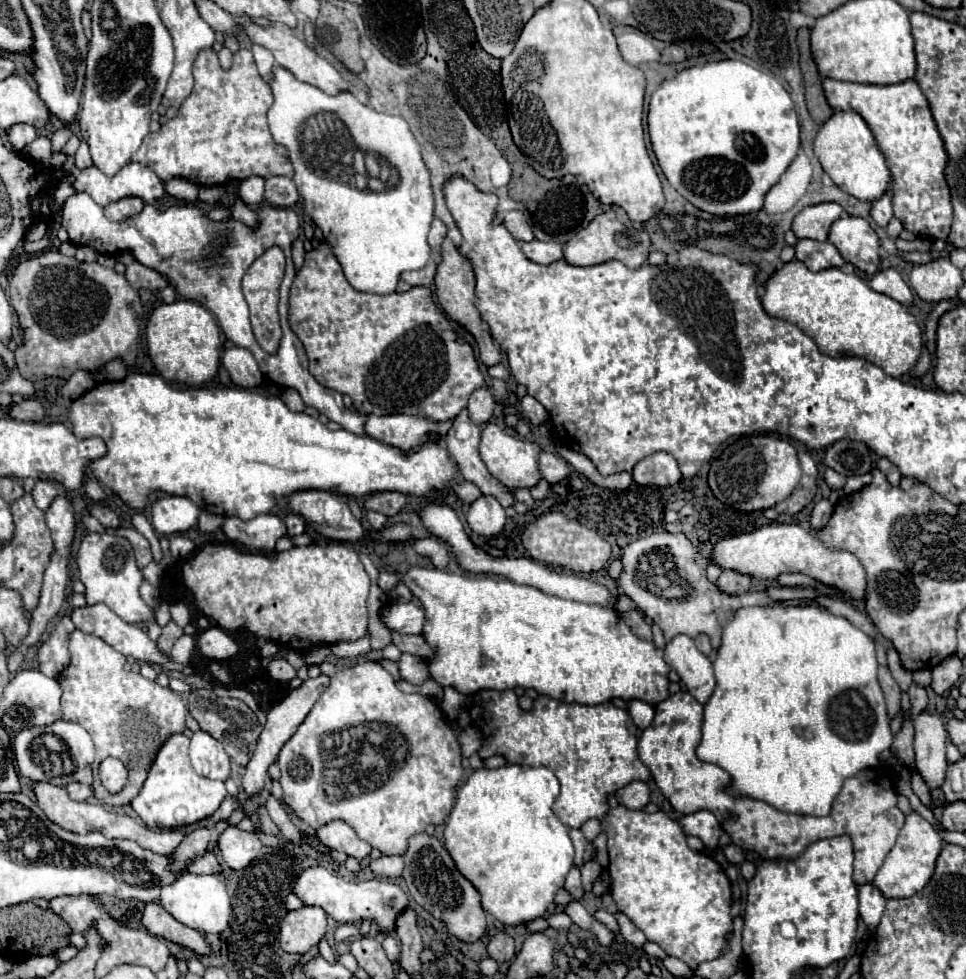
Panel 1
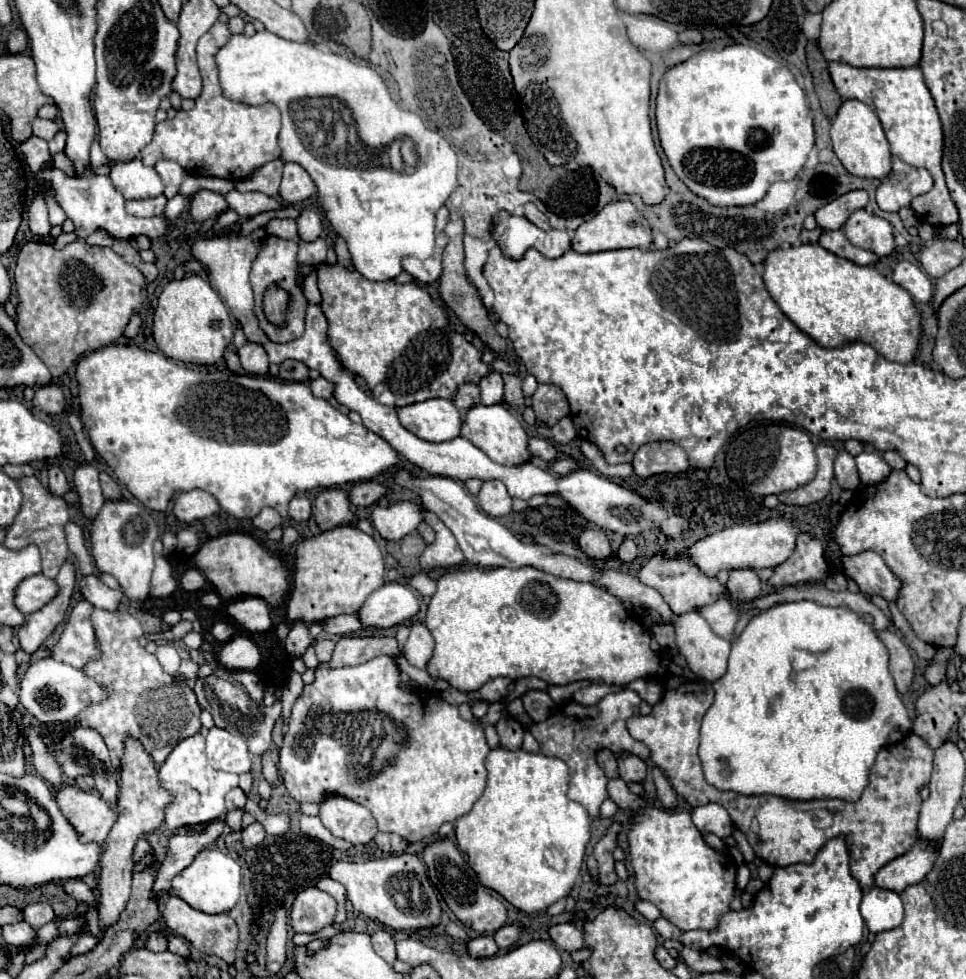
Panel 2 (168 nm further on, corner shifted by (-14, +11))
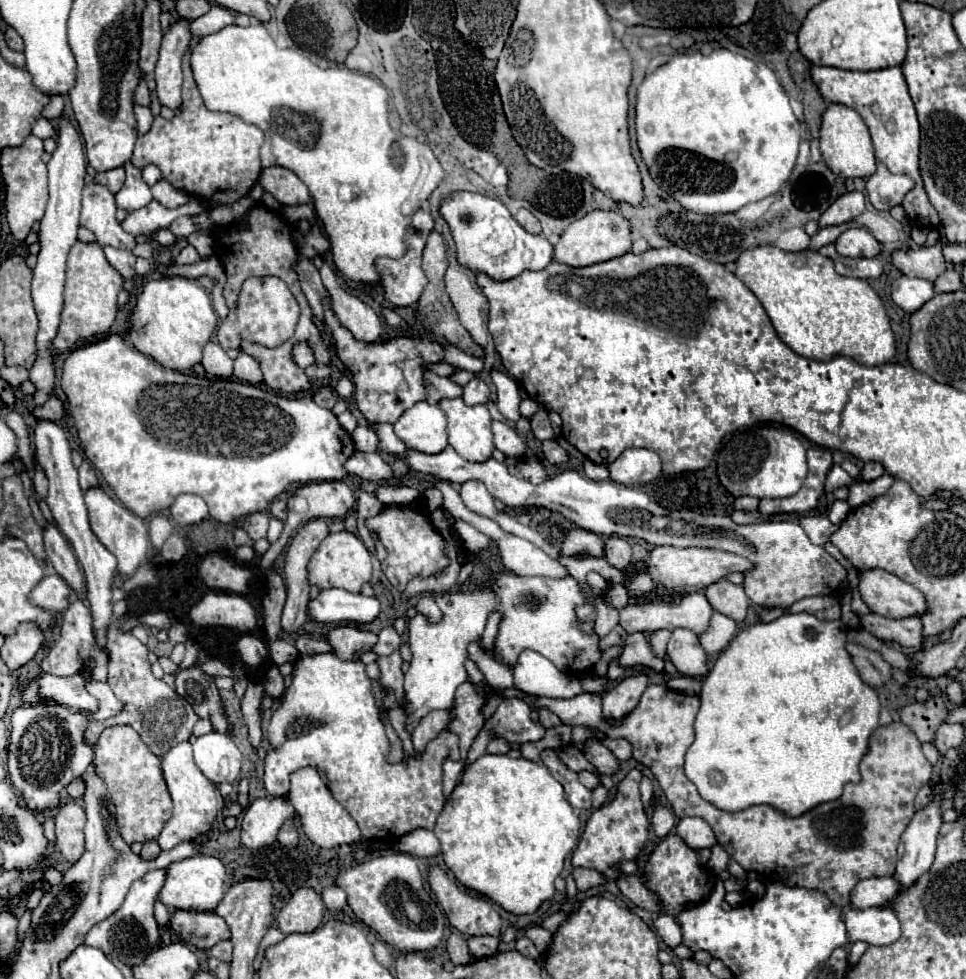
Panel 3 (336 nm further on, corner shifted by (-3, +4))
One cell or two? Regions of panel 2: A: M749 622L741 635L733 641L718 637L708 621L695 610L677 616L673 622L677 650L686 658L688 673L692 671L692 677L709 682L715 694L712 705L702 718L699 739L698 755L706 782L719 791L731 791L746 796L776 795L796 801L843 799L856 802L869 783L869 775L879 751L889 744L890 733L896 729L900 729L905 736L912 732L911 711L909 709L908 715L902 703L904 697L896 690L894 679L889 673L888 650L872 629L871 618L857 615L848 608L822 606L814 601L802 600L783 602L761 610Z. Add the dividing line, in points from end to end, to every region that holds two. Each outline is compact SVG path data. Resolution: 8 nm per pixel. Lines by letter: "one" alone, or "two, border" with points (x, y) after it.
A: two, border (732, 641), (725, 671), (710, 683)

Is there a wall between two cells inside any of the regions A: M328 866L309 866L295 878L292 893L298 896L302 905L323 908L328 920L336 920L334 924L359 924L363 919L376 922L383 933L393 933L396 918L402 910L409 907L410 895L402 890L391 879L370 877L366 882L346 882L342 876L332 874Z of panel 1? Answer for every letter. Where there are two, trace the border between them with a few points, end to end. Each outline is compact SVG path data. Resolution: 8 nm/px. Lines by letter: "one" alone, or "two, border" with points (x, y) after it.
A: one

